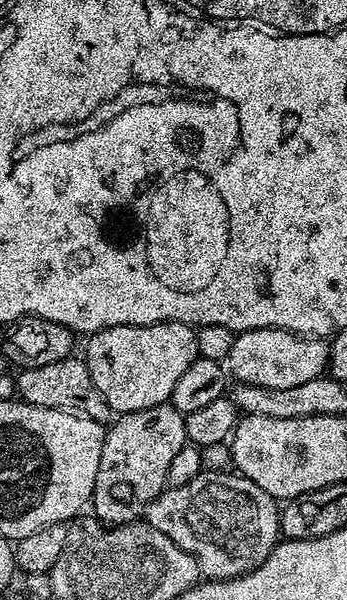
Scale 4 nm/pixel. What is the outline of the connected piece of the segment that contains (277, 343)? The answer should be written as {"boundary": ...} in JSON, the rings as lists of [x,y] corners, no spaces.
{"boundary":[[[261,328],[235,335],[228,372],[239,384],[288,390],[288,386],[301,386],[303,382],[312,382],[317,376],[323,375],[329,362],[330,350],[325,339],[299,336],[298,333],[283,328]]]}

